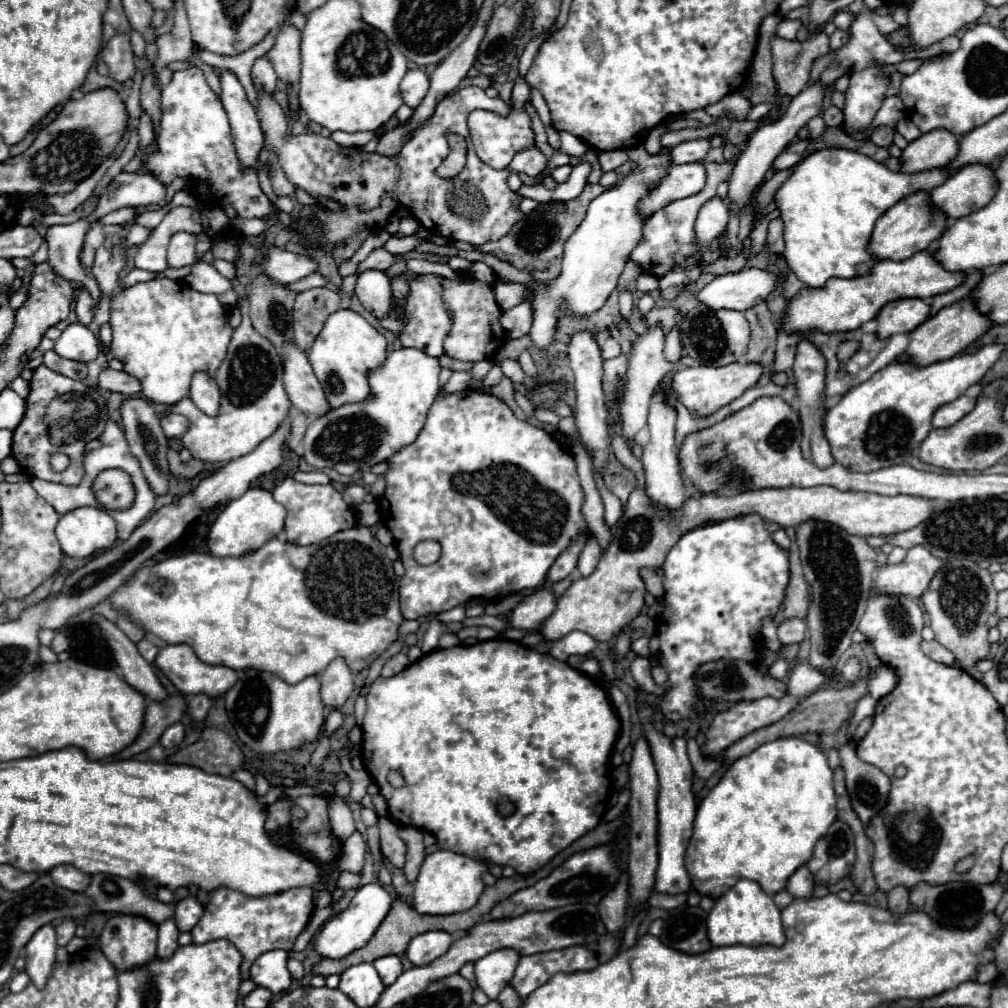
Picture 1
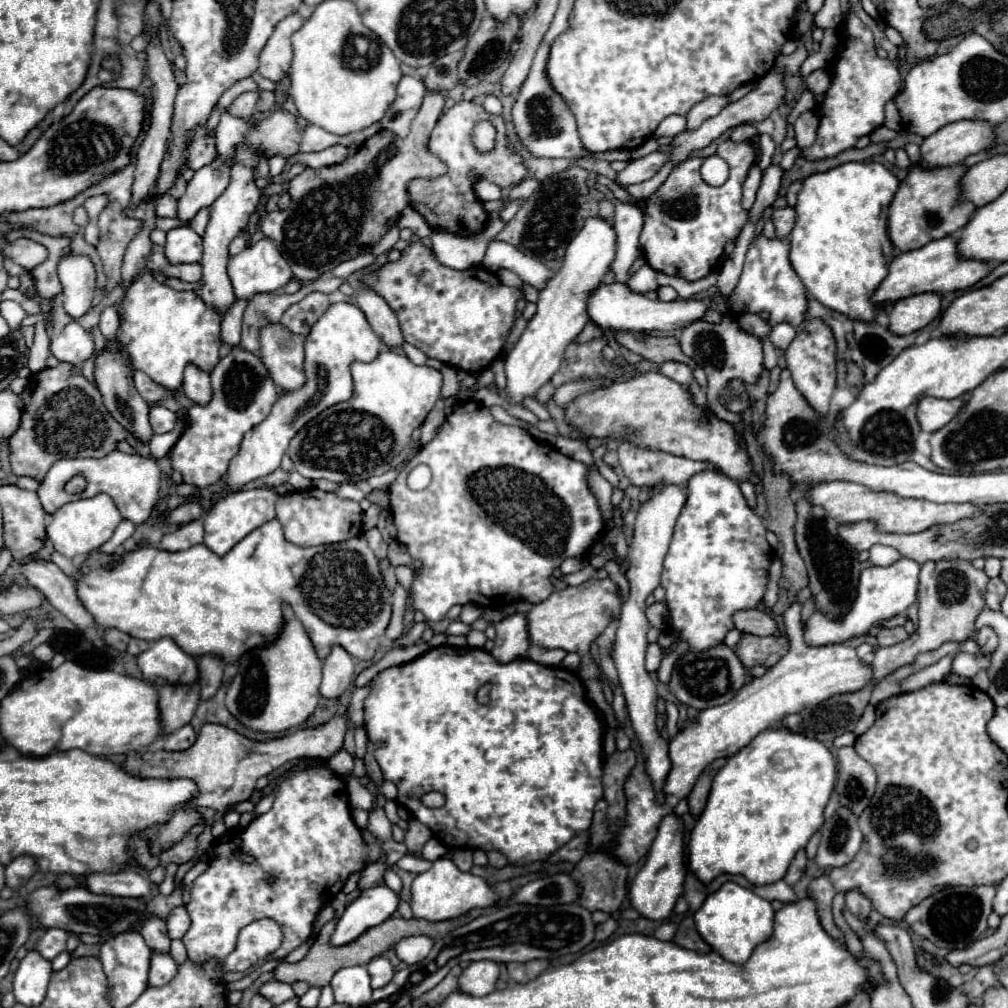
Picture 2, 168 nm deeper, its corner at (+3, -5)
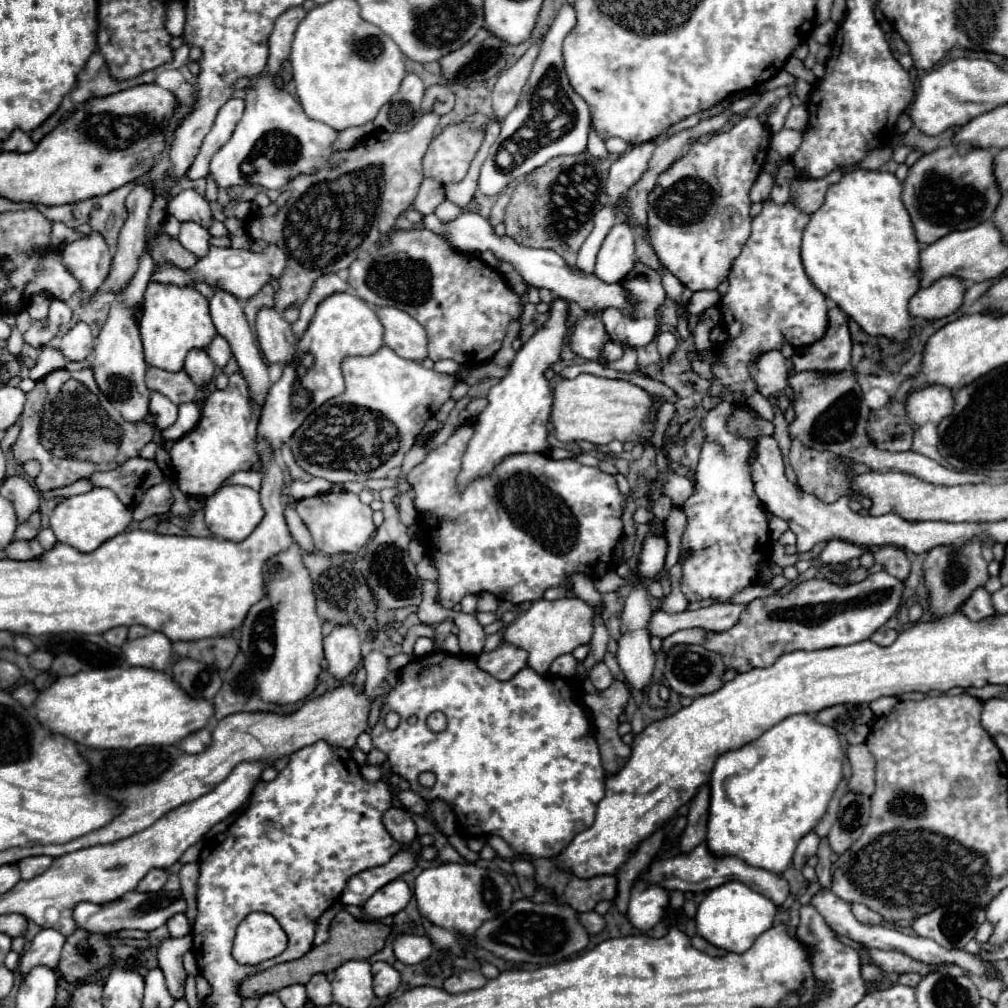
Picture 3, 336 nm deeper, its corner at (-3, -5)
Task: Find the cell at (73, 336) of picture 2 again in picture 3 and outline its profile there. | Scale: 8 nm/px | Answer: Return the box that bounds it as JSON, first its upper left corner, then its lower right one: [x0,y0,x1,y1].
[59,322,95,362]

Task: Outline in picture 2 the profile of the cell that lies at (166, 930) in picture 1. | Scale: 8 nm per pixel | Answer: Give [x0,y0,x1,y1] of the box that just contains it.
[149,952,177,986]

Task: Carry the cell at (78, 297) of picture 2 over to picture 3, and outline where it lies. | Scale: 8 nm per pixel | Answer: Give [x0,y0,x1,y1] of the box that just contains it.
[63,232,113,302]

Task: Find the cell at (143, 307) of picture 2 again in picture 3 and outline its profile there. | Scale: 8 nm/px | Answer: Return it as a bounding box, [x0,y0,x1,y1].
[139,284,217,372]

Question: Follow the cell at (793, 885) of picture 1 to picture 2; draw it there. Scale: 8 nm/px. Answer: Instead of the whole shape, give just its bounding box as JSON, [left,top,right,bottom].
[783,850,807,886]

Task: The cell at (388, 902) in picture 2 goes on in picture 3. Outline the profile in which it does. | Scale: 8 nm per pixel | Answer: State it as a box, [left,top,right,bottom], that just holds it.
[363,878,411,920]

